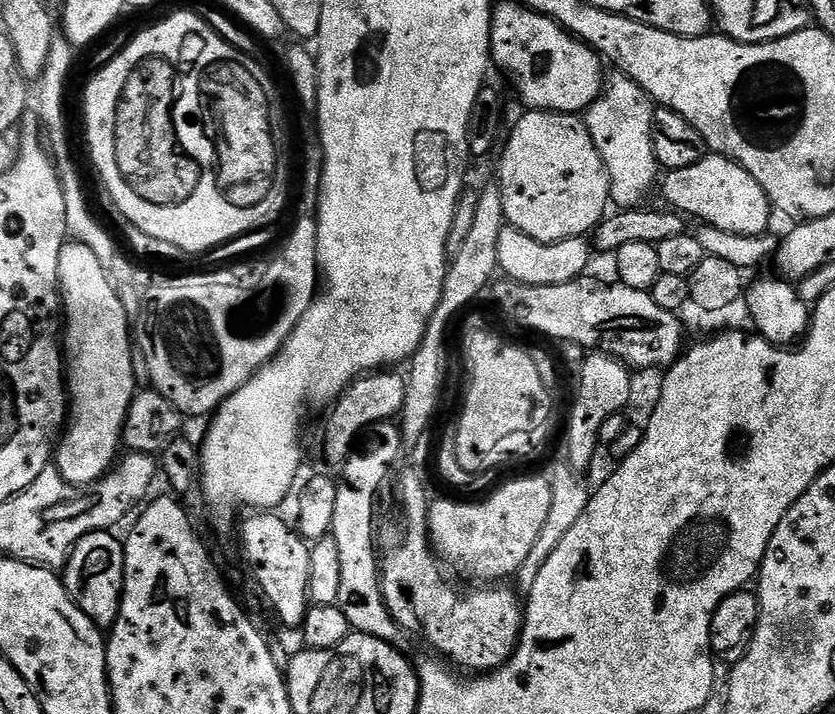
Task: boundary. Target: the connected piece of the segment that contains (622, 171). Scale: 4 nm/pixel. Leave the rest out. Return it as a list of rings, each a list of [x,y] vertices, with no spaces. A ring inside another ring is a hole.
[[[613,75],[607,81],[600,97],[588,107],[586,123],[590,138],[602,154],[602,162],[608,171],[612,187],[611,203],[617,209],[639,208],[645,203],[648,191],[658,184],[658,165],[652,145],[652,113],[654,105],[651,98],[638,87],[629,76]]]

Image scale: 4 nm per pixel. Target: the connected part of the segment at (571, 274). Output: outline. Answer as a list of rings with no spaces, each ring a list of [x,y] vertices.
[[[506,226],[498,238],[498,268],[509,280],[534,286],[554,286],[571,280],[581,279],[590,257],[589,241],[582,236],[575,236],[557,244],[543,244],[526,234],[520,228]]]

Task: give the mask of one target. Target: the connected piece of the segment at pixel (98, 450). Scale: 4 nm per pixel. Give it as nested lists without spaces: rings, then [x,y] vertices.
[[[65,242],[62,246],[62,254],[58,258],[58,274],[60,275],[60,294],[62,297],[62,312],[66,317],[66,396],[70,401],[70,415],[66,420],[66,427],[58,441],[58,447],[54,453],[54,467],[60,474],[60,479],[65,485],[80,484],[76,486],[87,486],[95,484],[117,463],[118,455],[116,451],[121,451],[124,439],[124,423],[126,414],[130,410],[130,402],[135,398],[138,385],[136,385],[136,368],[132,365],[132,348],[134,352],[134,340],[128,337],[128,312],[124,309],[124,304],[120,301],[120,296],[116,293],[114,285],[108,281],[109,269],[105,268],[103,262],[90,250],[90,246],[79,242]]]

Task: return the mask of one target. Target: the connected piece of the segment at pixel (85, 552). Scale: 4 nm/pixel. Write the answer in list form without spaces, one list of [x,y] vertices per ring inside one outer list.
[[[108,530],[86,534],[72,548],[68,562],[62,569],[64,589],[72,595],[72,600],[80,609],[95,622],[101,630],[111,629],[113,622],[120,613],[120,595],[124,589],[124,546],[119,539],[112,537]]]

